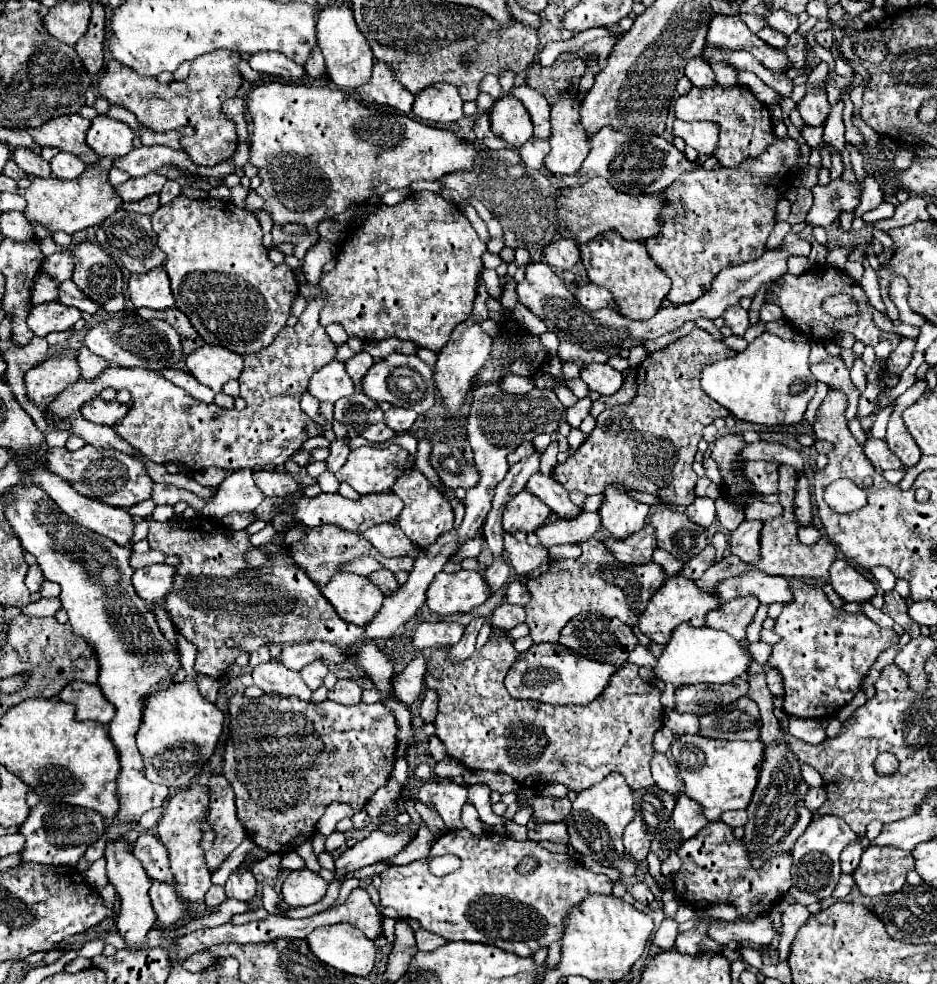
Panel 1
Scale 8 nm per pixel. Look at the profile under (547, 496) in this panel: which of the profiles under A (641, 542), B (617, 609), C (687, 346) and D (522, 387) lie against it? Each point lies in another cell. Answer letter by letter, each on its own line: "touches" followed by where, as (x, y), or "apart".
A: apart
B: apart
C: touches (560, 483)
D: apart

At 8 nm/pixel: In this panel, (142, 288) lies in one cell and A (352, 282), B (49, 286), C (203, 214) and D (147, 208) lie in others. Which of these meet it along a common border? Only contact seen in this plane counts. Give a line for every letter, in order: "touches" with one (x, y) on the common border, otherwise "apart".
A: apart
B: apart
C: touches (169, 285)
D: apart

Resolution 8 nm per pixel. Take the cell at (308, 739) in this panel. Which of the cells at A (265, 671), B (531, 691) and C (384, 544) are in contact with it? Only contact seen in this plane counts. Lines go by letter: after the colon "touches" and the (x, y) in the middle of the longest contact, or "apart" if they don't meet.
A: touches (288, 695)
B: apart
C: apart

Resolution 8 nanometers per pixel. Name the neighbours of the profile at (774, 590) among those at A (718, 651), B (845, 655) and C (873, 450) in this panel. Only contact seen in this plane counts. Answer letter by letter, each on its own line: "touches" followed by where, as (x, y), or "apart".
A: apart
B: touches (790, 591)
C: apart

